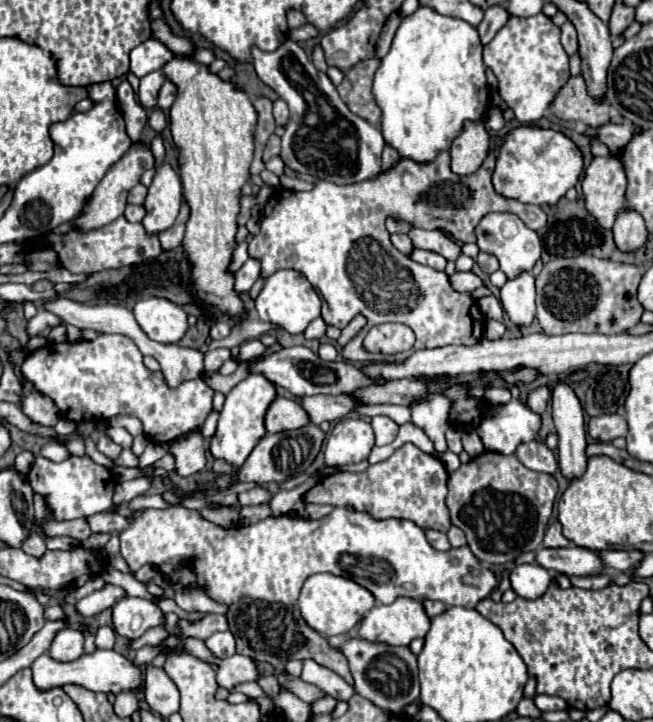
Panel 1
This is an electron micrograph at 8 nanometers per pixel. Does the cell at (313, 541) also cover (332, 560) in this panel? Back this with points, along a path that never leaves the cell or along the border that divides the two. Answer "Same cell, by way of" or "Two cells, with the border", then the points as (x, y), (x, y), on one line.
Same cell, by way of (324, 549)

